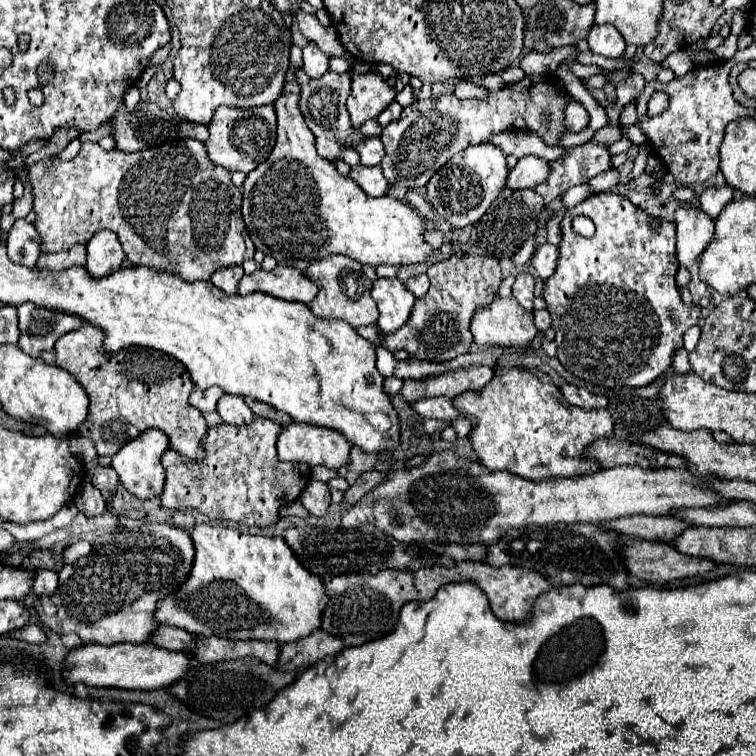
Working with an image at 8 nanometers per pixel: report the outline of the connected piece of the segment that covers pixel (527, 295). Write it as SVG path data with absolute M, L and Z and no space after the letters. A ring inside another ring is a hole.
M521 272L517 278L515 278L515 284L513 284L513 296L515 300L529 312L533 312L533 276L527 274L527 272Z

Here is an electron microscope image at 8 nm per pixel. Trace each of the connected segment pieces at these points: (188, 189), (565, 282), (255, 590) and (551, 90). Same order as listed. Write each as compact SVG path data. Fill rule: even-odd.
M183 138L171 146L155 146L131 154L103 150L97 142L83 142L79 154L69 162L55 156L35 162L29 166L29 178L35 196L35 228L43 238L43 252L87 244L95 232L109 228L119 236L133 264L167 270L185 282L209 280L217 268L243 264L247 258L253 258L255 246L241 218L241 190L231 182L231 172L213 164L205 144L195 138Z
M613 192L591 194L587 200L567 210L561 220L559 266L543 286L543 300L553 316L551 328L555 330L559 362L585 382L605 388L641 388L651 384L669 368L673 352L683 348L683 330L697 324L701 308L697 304L691 308L685 306L675 284L675 274L679 270L679 262L675 258L675 224L659 220L661 226L651 228L651 220L653 218L647 212L631 204L625 196ZM575 216L589 216L597 228L595 236L579 236L571 226Z
M199 524L193 528L191 532L191 540L195 546L195 558L193 558L193 566L189 572L189 578L185 580L185 584L175 592L169 594L167 598L163 598L157 608L155 608L155 620L165 624L165 626L177 626L183 628L191 634L203 634L203 636L217 636L217 638L227 638L227 640L275 640L275 642L297 642L299 638L305 638L307 634L311 634L313 630L319 628L319 614L323 612L323 606L327 604L327 594L323 590L323 582L319 578L315 578L313 574L309 574L307 570L303 570L303 566L299 566L299 560L291 554L291 548L287 546L287 542L283 542L281 536L263 536L263 534L243 534L239 530L233 528L223 528L223 526L209 526L209 524Z
M543 74L525 76L517 84L489 92L487 100L459 100L455 94L445 94L437 100L415 100L401 112L401 118L383 128L381 142L385 146L385 156L379 166L389 184L403 188L423 188L435 170L447 162L447 158L455 156L471 144L489 142L491 134L509 128L531 130L547 140L549 146L557 146L559 134L563 134L563 106L569 100L571 96L559 90L557 84L549 84L549 78ZM547 112L549 124L545 120Z

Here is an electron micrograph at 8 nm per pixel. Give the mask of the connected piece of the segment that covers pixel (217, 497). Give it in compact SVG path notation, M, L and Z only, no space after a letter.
M259 418L247 426L219 424L203 436L205 458L189 460L175 450L161 456L165 468L165 486L161 504L173 504L173 510L195 508L211 520L231 520L245 526L273 526L279 520L279 508L297 500L311 478L309 464L277 460L277 434L281 426L273 420Z

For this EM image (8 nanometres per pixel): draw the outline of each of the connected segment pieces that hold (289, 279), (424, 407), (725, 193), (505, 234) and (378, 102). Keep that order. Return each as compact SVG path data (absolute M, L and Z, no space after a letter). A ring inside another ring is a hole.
M275 266L271 272L255 270L253 274L245 274L237 292L241 296L251 292L265 292L275 298L309 304L311 298L315 298L315 284L297 268Z
M423 398L423 400L413 402L411 408L423 418L451 420L459 416L459 412L451 406L451 398Z
M721 186L721 188L705 188L703 194L699 196L701 208L705 210L705 214L709 214L711 218L719 216L719 212L723 210L723 206L727 202L733 200L733 188L731 186Z
M503 188L497 200L491 204L491 210L479 220L479 246L487 250L497 260L511 258L521 244L537 232L537 218L545 202L535 190L507 190Z
M353 74L351 94L347 98L351 128L359 130L365 120L377 118L393 102L395 94L397 92L389 88L385 78L379 74Z

